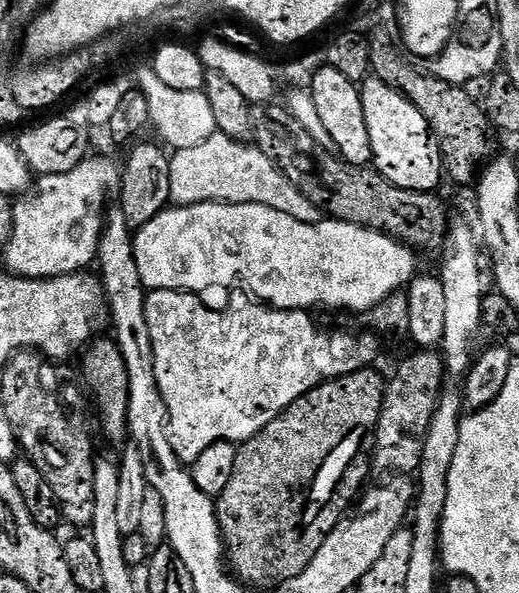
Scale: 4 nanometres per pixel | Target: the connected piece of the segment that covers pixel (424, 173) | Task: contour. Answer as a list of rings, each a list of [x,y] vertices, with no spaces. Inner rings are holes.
[[[374,77],[362,80],[359,96],[361,109],[365,109],[365,125],[369,128],[374,170],[406,191],[434,192],[435,186],[445,179],[443,155],[431,126],[421,117],[421,109],[397,89],[389,89],[385,81]]]

